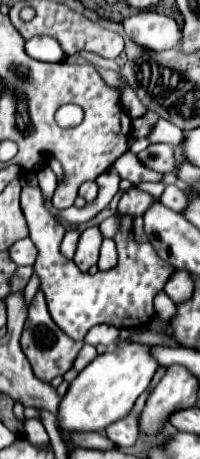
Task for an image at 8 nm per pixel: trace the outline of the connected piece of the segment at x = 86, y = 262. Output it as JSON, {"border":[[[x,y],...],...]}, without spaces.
{"border":[[[99,225],[87,227],[85,231],[81,231],[77,253],[75,253],[75,259],[73,259],[79,265],[81,271],[87,271],[91,265],[97,263],[101,241],[103,241],[103,235],[99,231]]]}

